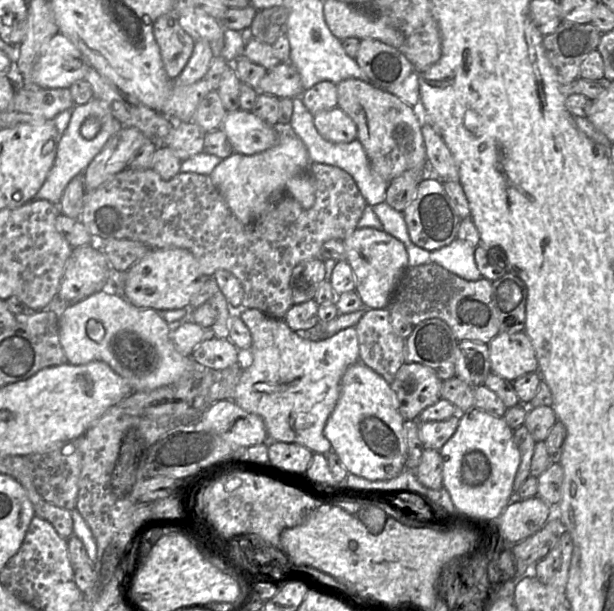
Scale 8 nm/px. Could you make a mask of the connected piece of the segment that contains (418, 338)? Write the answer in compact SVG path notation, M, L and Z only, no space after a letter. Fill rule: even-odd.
M441 319L425 320L413 328L405 340L407 363L419 363L434 370L442 381L454 378L459 341Z

